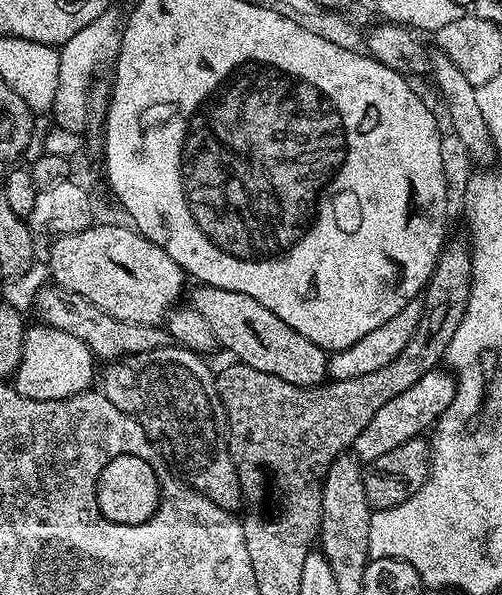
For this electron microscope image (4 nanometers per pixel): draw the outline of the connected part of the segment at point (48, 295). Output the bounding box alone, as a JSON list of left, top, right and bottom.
[33,285,173,361]

